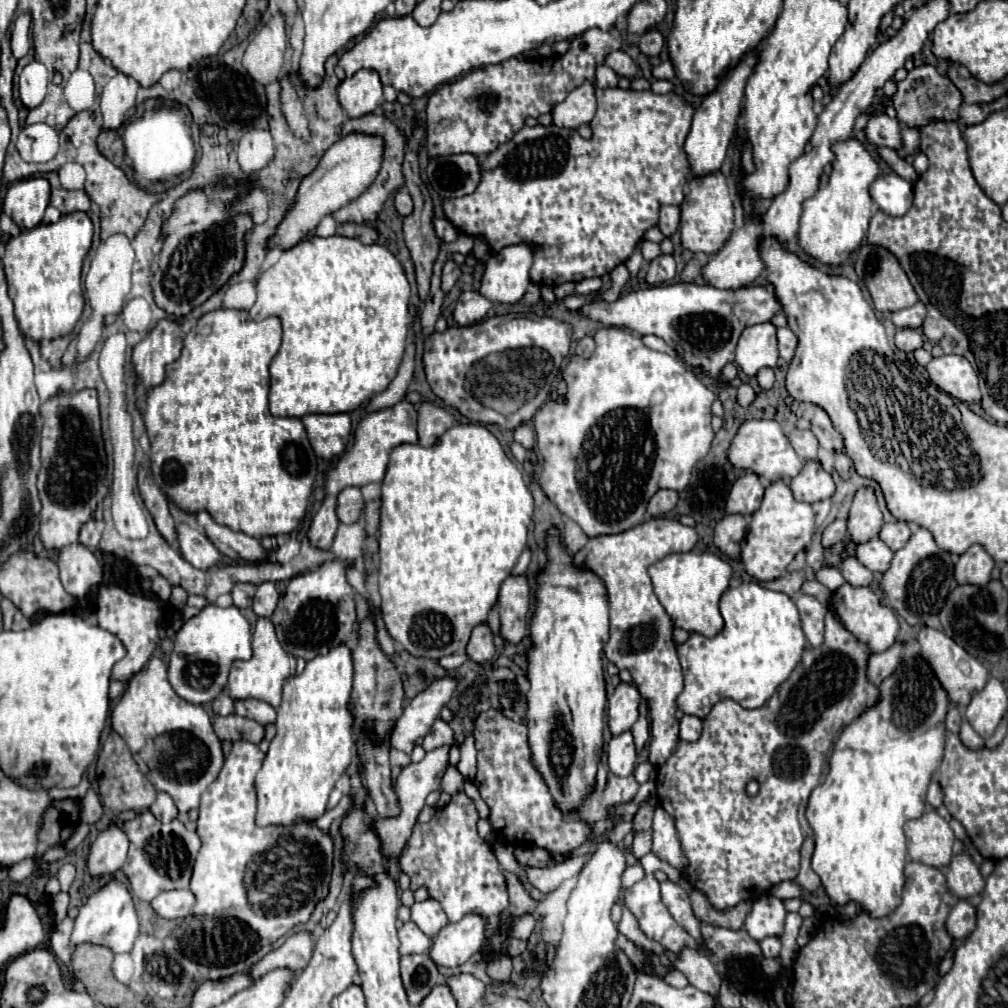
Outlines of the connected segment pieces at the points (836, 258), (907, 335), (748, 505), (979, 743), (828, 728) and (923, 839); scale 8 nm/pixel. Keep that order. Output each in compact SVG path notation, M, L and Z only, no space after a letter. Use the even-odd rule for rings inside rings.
M856 138L834 142L832 152L836 158L832 162L828 184L824 188L818 188L818 192L804 202L798 242L810 256L818 258L824 264L842 264L866 236L868 222L874 214L870 184L878 178L880 166L868 152L864 142Z
M904 328L896 332L896 348L902 352L914 352L918 348L922 348L924 340L922 340L922 332L914 330L914 328Z
M746 472L732 486L726 512L740 512L744 516L752 514L760 508L762 496L764 496L764 486L760 482L760 476L754 472Z
M966 718L962 720L962 728L960 728L960 740L964 746L968 748L982 748L984 746L984 738L966 722Z
M828 610L824 644L804 650L800 664L778 688L780 702L766 702L762 708L746 710L734 700L720 700L704 718L700 740L692 744L680 740L676 752L658 768L658 802L676 820L682 850L690 860L682 876L700 888L712 900L714 908L732 908L740 900L756 900L756 896L768 894L770 886L796 876L800 846L812 834L804 810L810 792L820 784L826 754L844 726L844 716L846 724L852 724L860 714L880 702L880 688L866 676L868 658L868 646L848 632L840 618ZM750 778L760 782L760 792L754 798L744 792Z
M936 810L926 812L918 820L910 820L904 826L904 834L910 860L934 868L950 864L954 832Z

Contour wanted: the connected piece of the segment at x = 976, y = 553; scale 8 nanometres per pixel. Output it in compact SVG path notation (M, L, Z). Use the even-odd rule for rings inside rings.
M972 544L956 562L954 578L958 584L986 584L990 580L990 572L994 568L994 560L980 546Z

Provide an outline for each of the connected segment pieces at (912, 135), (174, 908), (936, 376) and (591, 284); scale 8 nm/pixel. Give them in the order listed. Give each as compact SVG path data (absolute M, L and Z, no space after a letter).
M902 128L902 132L904 132L904 148L898 154L900 156L908 156L908 154L912 154L918 148L920 132L916 128Z
M172 890L156 896L156 900L152 900L152 908L162 918L174 920L174 918L186 918L188 914L192 914L194 902L196 898L190 890Z
M950 354L932 358L926 370L930 380L950 396L964 400L966 404L978 402L982 398L978 388L978 376L964 356Z
M588 278L588 280L582 280L580 284L576 284L576 292L578 294L596 294L602 286L602 280L600 278Z

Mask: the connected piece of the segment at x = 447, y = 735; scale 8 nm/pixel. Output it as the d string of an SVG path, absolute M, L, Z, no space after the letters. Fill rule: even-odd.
M438 718L438 720L432 724L432 728L430 728L430 732L426 734L422 746L424 746L424 750L434 750L434 748L438 748L440 744L450 744L450 746L452 746L452 750L450 750L450 764L456 766L458 760L460 760L458 742L456 742L456 738L454 738L452 728L450 728L448 722L444 722L442 718Z

